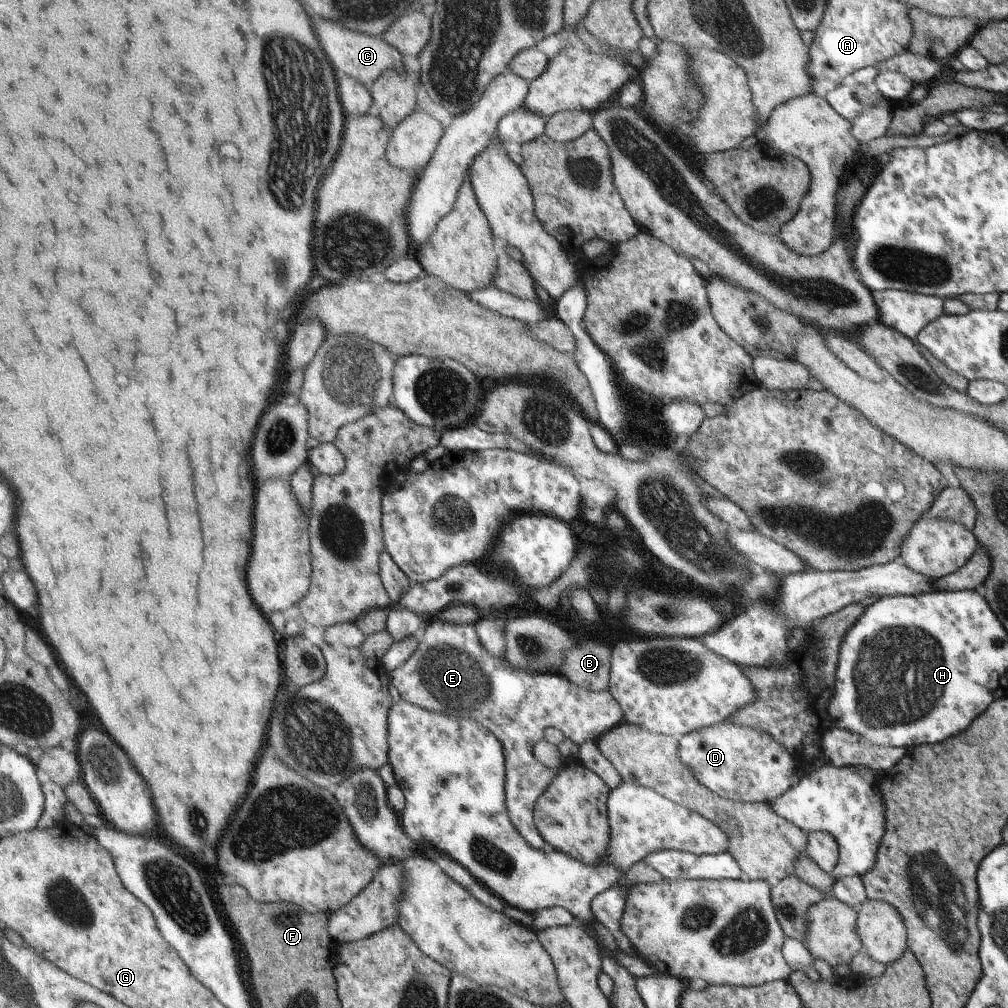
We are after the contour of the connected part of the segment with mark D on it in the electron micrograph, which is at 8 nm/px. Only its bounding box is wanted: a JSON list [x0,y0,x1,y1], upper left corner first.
[680,722,807,803]

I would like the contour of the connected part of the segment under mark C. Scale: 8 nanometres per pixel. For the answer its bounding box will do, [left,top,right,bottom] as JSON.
[318,16,404,88]

